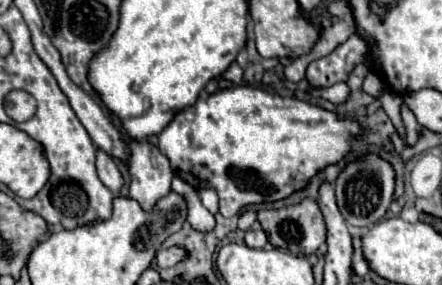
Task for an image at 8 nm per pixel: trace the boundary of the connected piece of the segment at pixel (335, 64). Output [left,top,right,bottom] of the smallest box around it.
[306,34,368,88]

